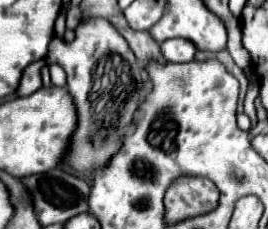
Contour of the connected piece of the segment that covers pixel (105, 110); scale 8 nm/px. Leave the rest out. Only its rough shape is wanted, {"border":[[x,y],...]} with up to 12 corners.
{"border":[[84,16],[46,64],[66,70],[78,132],[66,162],[104,166],[144,86],[108,20]]}

